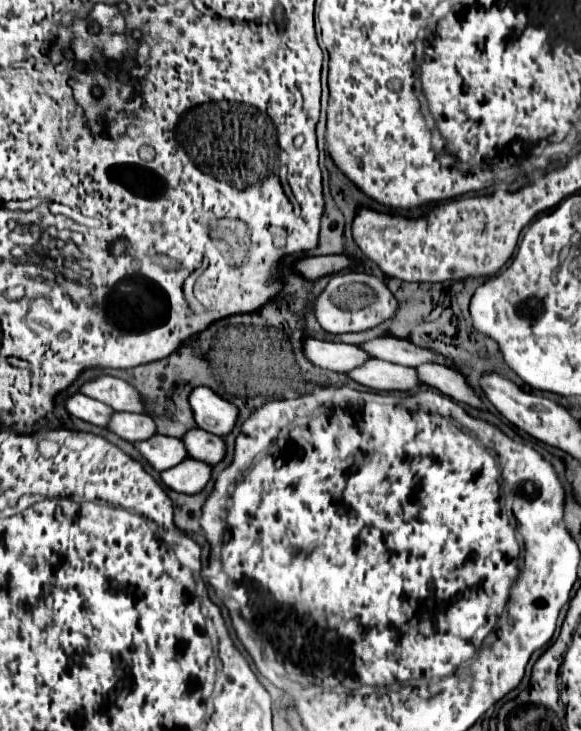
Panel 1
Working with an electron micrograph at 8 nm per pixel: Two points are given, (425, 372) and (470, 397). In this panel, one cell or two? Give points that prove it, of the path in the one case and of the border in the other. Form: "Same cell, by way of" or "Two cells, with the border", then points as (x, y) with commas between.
Same cell, by way of (448, 381)

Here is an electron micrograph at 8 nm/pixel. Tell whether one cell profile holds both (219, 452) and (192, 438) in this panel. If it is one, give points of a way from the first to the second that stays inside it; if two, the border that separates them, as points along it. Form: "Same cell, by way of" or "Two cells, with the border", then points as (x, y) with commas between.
Same cell, by way of (209, 448)

